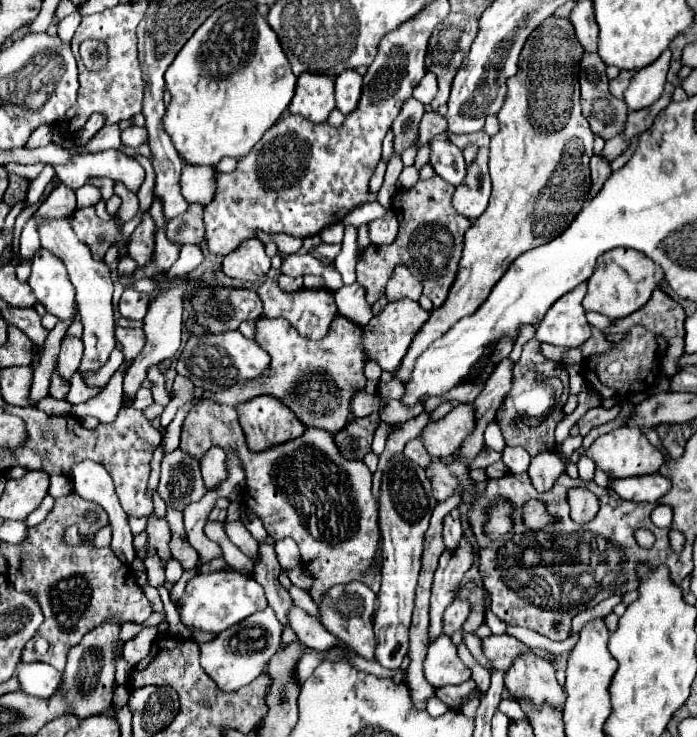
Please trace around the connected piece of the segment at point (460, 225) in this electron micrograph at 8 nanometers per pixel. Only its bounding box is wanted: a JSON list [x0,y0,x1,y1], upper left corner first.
[356,175,470,307]

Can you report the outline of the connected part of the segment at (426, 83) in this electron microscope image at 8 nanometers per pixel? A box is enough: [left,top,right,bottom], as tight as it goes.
[412,73,436,105]

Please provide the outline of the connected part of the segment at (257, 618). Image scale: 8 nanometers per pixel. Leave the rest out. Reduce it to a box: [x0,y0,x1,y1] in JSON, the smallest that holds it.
[200,607,282,691]

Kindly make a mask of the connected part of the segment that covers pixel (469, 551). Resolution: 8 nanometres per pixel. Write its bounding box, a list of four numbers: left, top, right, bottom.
[428,539,474,643]

